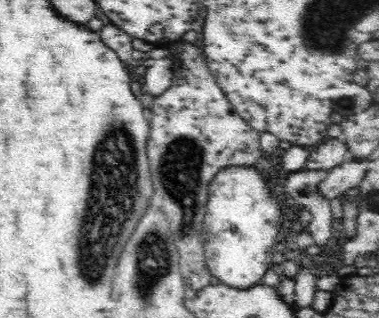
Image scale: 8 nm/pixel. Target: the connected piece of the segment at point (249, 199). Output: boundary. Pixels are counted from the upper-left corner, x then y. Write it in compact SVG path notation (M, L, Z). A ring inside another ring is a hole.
M227 167L213 179L209 186L209 198L202 219L205 263L208 272L230 288L246 290L262 284L268 269L271 268L274 238L282 224L281 206L266 185L269 173L259 172L252 167Z

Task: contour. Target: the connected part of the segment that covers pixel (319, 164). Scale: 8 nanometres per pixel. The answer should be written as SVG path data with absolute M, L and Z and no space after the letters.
M328 137L326 140L320 142L315 148L308 148L308 160L306 160L306 170L318 170L322 172L328 172L340 164L346 163L346 160L351 160L352 158L346 158L348 156L348 147L344 145L341 138L334 139Z

